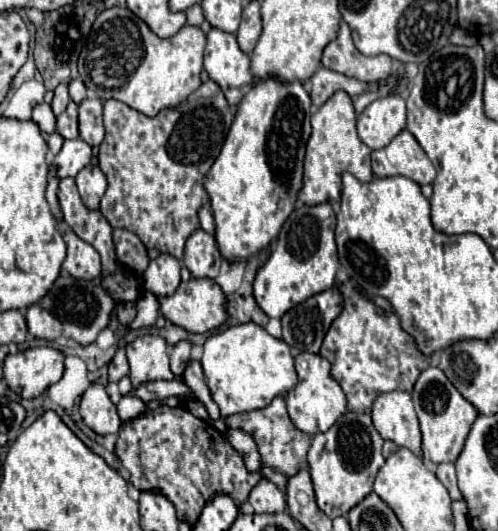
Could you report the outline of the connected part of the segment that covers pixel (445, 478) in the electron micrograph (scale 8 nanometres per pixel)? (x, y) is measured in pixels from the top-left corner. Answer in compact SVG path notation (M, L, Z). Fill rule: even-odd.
M439 463L435 469L437 479L447 487L451 499L461 499L459 487L457 487L457 477L455 477L455 465L453 463Z

